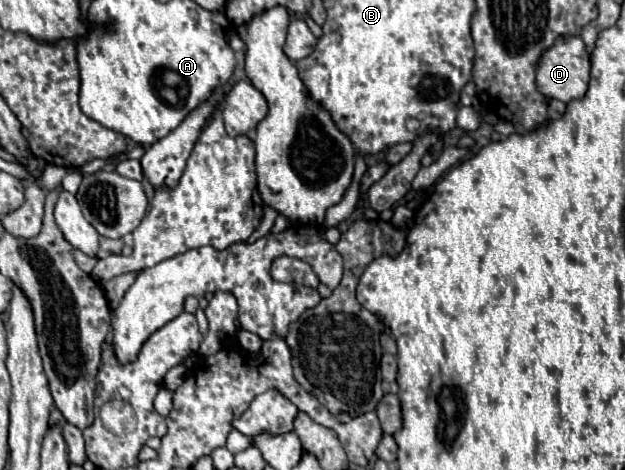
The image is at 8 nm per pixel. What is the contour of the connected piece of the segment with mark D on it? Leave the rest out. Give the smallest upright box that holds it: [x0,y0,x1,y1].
[537,35,589,103]

